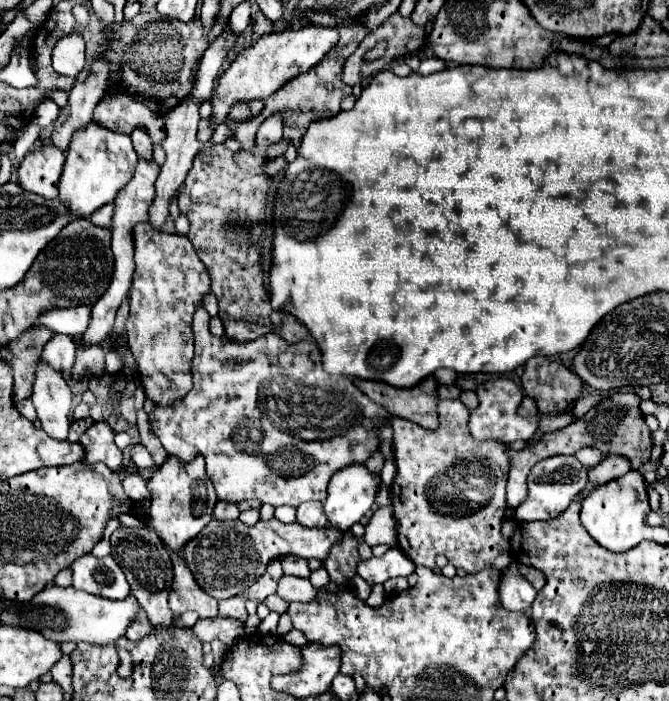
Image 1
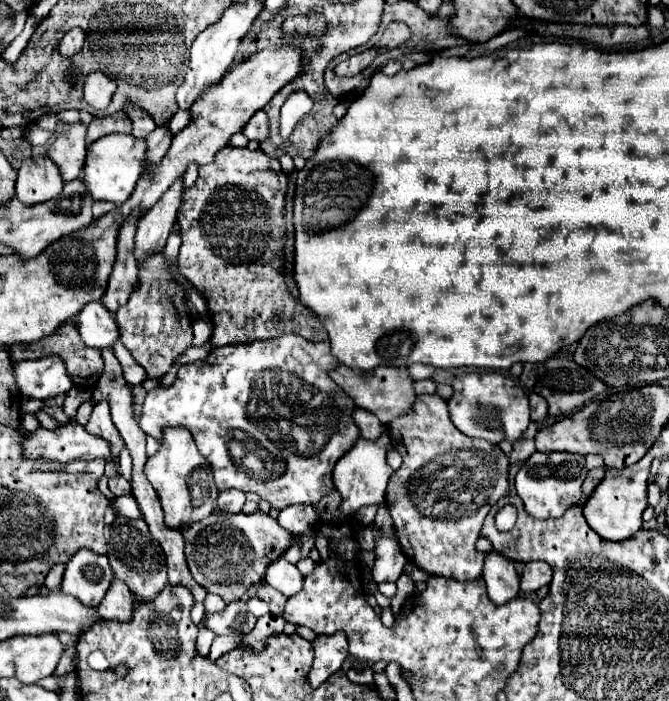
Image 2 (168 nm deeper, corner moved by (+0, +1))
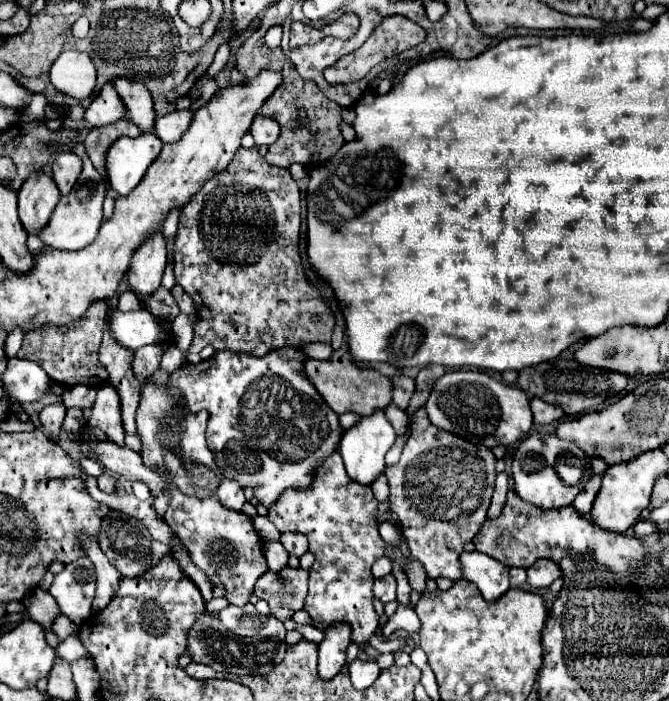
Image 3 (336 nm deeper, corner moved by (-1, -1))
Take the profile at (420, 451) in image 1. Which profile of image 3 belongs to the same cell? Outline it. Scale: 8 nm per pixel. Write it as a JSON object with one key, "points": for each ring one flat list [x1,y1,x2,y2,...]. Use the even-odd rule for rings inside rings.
{"points":[[420,407,410,419,410,435,406,439,402,457,396,465,388,467,386,477,390,483,390,511,398,515,404,537,408,541,412,559,420,561,430,579,448,577,452,581,462,579,460,553,464,551,464,543,472,541,486,521,488,505,494,493,496,483,496,455,492,449,484,445,472,445,468,439,452,435,450,431,438,429,430,423,428,413]]}

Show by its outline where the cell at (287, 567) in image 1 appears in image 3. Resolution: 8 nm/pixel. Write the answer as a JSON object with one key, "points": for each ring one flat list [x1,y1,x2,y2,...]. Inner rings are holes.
{"points":[[282,533,280,543,290,555,296,555,296,557,302,557,308,551,308,539,300,533]]}

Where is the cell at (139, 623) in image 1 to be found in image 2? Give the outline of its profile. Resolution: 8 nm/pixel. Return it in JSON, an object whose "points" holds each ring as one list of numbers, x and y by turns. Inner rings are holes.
{"points":[[113,577,111,581,111,589,107,591,107,597,99,603,97,613,103,619,119,619,119,621,129,621,133,611,133,593,127,589,127,585,123,585,123,581,119,581,117,577]]}

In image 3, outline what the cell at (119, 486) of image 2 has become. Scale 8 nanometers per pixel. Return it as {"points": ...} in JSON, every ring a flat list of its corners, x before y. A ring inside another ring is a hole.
{"points":[[102,473,102,477,98,477,98,487,104,493,114,493,116,491,116,477,110,473]]}

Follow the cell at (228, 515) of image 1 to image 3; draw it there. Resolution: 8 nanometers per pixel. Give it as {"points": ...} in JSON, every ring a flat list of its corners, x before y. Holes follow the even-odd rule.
{"points":[[224,479,222,485,218,487,218,499,220,503,224,503,224,507,232,507,234,511,240,511,242,505,246,503,244,491,238,483,232,483,232,479]]}

